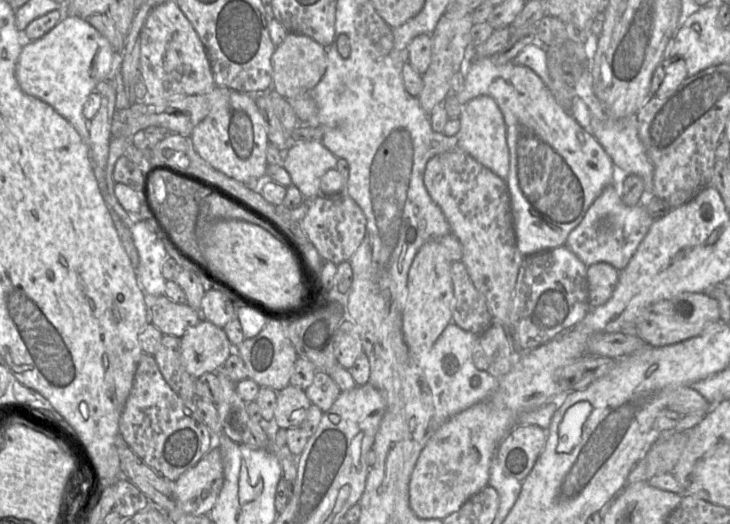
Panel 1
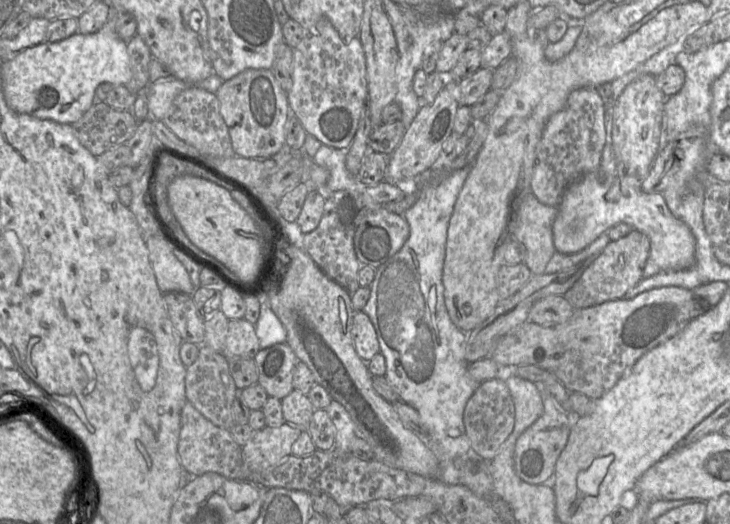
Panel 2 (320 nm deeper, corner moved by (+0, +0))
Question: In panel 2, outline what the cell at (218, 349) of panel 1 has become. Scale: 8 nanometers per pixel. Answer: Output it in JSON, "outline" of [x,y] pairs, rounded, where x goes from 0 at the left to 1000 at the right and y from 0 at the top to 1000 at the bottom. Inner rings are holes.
{"outline":[[[336,609],[314,611],[304,676],[311,685],[348,683],[356,668],[349,620]]]}

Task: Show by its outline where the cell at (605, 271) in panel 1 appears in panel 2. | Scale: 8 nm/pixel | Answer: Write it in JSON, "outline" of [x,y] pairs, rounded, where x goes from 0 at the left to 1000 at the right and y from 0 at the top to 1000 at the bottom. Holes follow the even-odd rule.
{"outline":[[[818,324],[797,334],[777,357],[763,393],[756,429],[762,479],[789,483],[841,429],[858,426],[890,456],[890,483],[881,513],[882,531],[905,517],[945,511],[952,500],[952,454],[945,435],[919,406],[905,370],[884,368],[878,355],[860,351],[855,336],[849,336],[848,355],[830,368],[844,342],[825,340],[823,326]]]}

